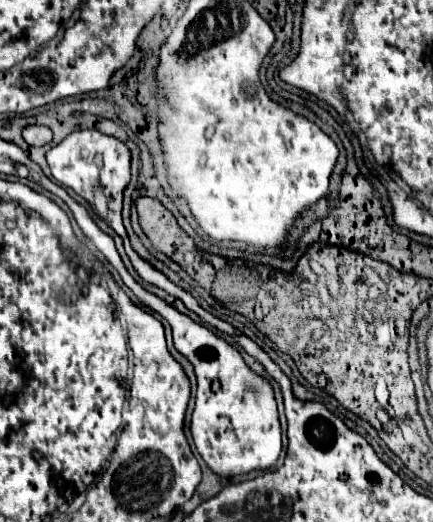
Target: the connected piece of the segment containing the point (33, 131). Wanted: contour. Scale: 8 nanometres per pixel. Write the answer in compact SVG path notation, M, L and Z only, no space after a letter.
M28 126L24 128L22 136L30 146L44 146L52 140L52 132L46 126Z

